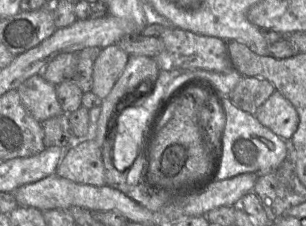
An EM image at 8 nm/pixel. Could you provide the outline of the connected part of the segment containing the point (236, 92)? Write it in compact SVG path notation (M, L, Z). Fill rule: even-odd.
M242 76L231 92L230 100L240 110L255 115L258 108L275 92L273 84L267 80Z

